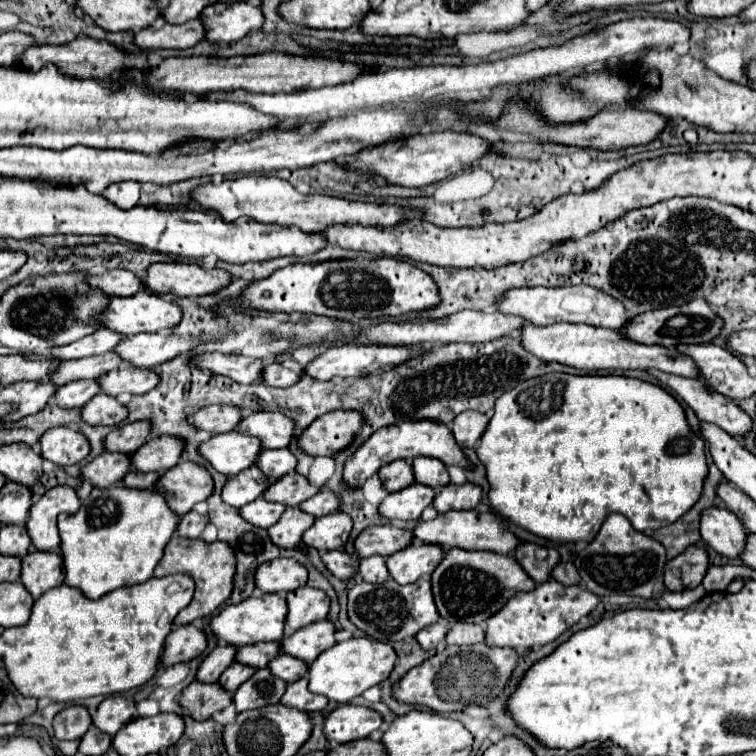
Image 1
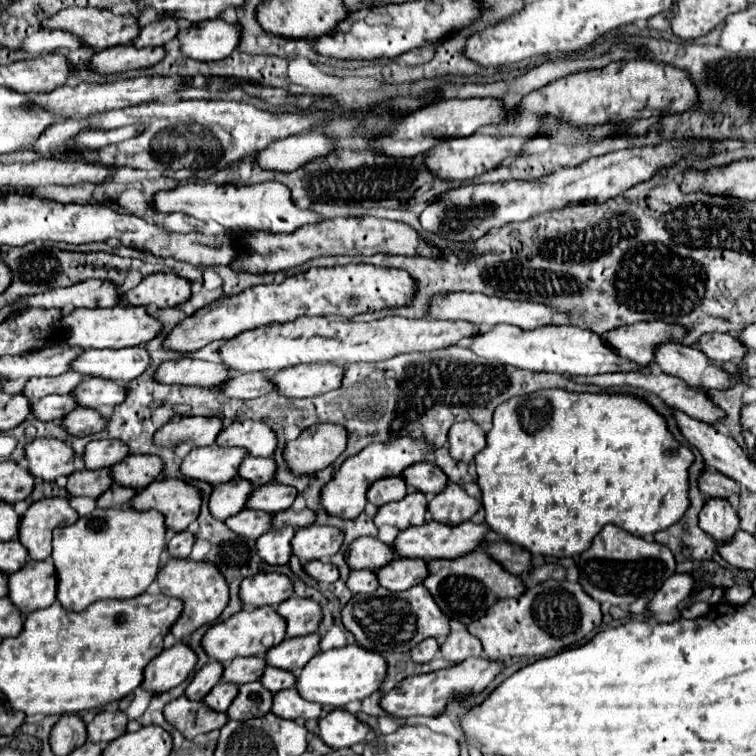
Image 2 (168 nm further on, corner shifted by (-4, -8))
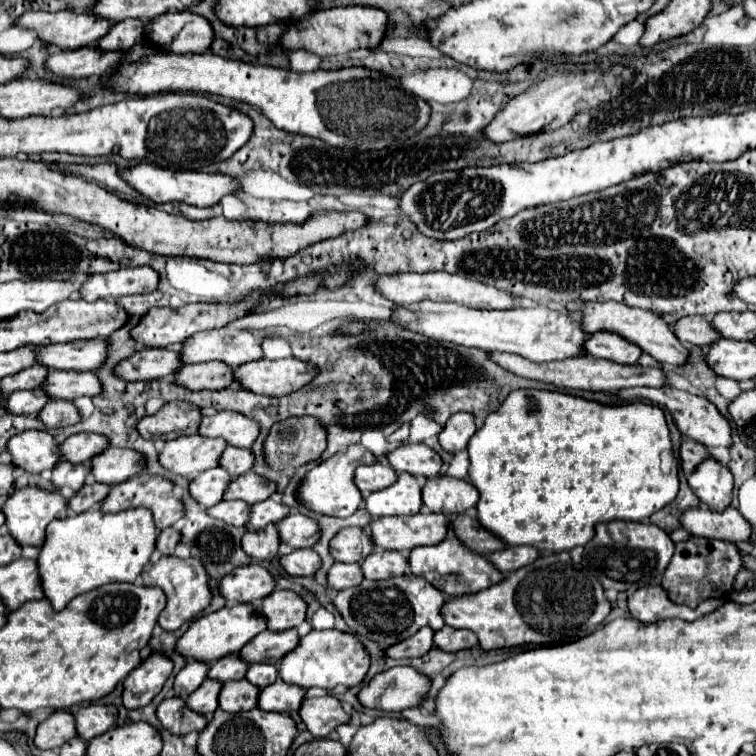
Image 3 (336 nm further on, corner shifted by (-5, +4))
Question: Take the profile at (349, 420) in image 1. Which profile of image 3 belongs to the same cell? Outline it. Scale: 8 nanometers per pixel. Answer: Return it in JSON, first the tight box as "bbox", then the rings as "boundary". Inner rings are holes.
{"bbox":[264,418,328,470],"boundary":[[[288,418],[270,430],[264,442],[264,452],[274,470],[292,470],[318,460],[326,442],[328,434],[324,434],[324,426],[316,418]]]}

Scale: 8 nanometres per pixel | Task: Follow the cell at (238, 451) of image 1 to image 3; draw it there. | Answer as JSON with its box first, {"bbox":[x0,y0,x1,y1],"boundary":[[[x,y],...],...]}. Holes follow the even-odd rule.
{"bbox":[160,434,226,478],"boundary":[[[198,434],[174,438],[160,452],[160,464],[174,474],[192,478],[208,468],[216,468],[226,446],[220,438],[202,438]]]}

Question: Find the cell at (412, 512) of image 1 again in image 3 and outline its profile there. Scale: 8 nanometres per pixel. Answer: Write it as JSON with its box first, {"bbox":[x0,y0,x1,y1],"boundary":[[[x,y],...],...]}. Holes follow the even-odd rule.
{"bbox":[366,474,422,518],"boundary":[[[400,474],[398,482],[372,492],[366,498],[366,510],[372,518],[382,516],[408,516],[418,514],[422,506],[422,488],[412,474]]]}

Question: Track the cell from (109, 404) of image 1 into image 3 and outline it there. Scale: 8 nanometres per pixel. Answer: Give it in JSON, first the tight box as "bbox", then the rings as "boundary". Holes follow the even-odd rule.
{"bbox":[38,400,82,428],"boundary":[[[50,400],[38,414],[38,418],[46,424],[46,428],[60,428],[68,424],[76,424],[82,420],[78,408],[72,402]]]}

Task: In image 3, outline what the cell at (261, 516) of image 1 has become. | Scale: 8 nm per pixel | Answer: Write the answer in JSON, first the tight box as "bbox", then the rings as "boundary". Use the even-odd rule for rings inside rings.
{"bbox":[206,502,248,526],"boundary":[[[220,502],[212,508],[208,508],[206,512],[212,516],[212,518],[218,518],[226,524],[232,524],[232,526],[244,526],[248,524],[248,504],[244,502]]]}

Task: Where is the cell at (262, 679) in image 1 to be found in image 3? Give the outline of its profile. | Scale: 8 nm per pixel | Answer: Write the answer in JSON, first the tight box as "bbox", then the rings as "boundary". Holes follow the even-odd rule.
{"bbox":[218,678,260,712],"boundary":[[[242,678],[224,684],[218,702],[220,708],[226,712],[242,712],[258,706],[258,694],[260,690],[254,684],[250,684],[246,678]]]}

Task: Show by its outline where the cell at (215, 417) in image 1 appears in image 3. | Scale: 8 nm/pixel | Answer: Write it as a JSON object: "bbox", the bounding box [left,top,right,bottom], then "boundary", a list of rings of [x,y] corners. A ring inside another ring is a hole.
{"bbox":[138,402,202,440],"boundary":[[[168,402],[154,416],[146,416],[138,422],[138,432],[146,440],[162,440],[162,436],[188,436],[196,434],[202,420],[200,408],[188,402]]]}

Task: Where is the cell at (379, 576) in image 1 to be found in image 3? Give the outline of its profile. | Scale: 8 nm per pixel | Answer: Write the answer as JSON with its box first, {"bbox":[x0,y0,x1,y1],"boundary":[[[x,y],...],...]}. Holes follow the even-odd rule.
{"bbox":[328,562,364,590],"boundary":[[[336,562],[328,572],[328,582],[334,590],[344,590],[356,586],[364,580],[364,572],[360,572],[360,564],[340,564]]]}

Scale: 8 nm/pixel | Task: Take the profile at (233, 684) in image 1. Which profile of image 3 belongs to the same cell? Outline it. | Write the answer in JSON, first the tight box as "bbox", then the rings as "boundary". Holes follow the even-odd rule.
{"bbox":[186,680,220,718],"boundary":[[[204,680],[204,684],[192,692],[188,698],[186,698],[186,704],[188,708],[200,712],[200,714],[206,714],[208,718],[214,714],[214,710],[218,708],[218,694],[220,694],[220,680]]]}

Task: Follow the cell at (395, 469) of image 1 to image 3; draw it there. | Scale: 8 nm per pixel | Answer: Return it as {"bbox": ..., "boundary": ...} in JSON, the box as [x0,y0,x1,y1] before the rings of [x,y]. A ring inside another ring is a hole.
{"bbox":[354,464,398,492],"boundary":[[[372,464],[372,466],[360,466],[356,468],[354,482],[362,492],[374,492],[390,486],[398,480],[398,474],[392,472],[388,464]]]}

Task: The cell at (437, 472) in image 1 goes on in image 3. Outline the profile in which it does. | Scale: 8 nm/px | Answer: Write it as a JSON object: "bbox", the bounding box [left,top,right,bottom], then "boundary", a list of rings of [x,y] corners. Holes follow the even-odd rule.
{"bbox":[388,444,442,478],"boundary":[[[404,444],[390,452],[388,460],[396,472],[408,472],[424,478],[436,476],[442,468],[442,458],[426,444]]]}

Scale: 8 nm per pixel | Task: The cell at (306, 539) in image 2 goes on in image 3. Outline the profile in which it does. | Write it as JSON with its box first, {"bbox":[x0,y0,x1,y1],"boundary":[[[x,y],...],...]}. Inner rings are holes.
{"bbox":[278,514,320,548],"boundary":[[[290,514],[278,526],[282,542],[294,548],[312,548],[320,540],[320,526],[304,514]]]}

